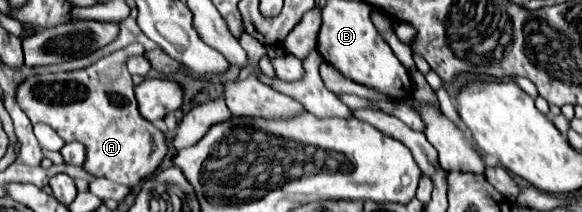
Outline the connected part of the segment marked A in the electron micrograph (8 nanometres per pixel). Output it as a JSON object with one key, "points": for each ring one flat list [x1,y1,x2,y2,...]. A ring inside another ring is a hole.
{"points":[[132,43,86,69,30,75,16,87,16,103,34,125,46,123,66,143,78,141,88,147,86,169,92,175,136,187,158,169,168,151,164,135,150,121,144,121,136,109,134,85,126,69,126,59,142,53,144,47]]}

